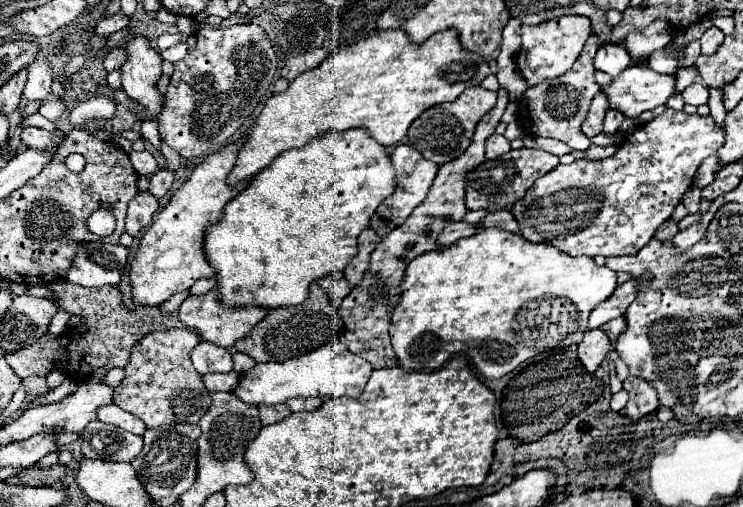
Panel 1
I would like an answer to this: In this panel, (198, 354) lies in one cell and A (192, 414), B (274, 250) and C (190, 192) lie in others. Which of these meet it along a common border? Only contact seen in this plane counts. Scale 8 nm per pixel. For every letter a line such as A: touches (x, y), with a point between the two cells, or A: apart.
A: touches (191, 360)
B: apart
C: apart

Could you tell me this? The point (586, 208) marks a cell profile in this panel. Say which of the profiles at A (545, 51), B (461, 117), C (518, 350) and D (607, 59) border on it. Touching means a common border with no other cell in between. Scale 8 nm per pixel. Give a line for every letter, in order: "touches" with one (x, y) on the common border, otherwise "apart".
A: apart
B: apart
C: touches (554, 246)
D: apart

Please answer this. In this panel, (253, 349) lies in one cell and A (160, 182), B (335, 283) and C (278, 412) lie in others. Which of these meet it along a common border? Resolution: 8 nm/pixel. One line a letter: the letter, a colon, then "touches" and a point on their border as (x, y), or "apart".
A: apart
B: touches (325, 293)
C: apart

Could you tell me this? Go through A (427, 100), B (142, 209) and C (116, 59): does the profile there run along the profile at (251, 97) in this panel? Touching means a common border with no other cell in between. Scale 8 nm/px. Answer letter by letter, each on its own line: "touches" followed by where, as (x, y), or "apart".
A: touches (260, 111)
B: apart
C: apart

